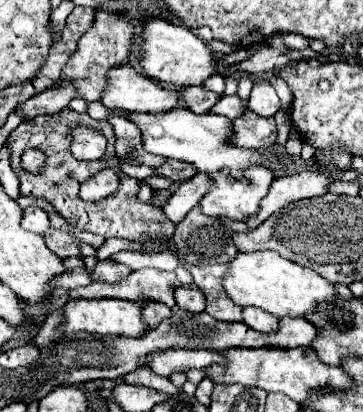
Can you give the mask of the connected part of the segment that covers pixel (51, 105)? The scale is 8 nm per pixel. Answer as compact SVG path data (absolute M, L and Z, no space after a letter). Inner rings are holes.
M64 83L64 87L58 89L46 89L22 103L18 103L16 113L24 119L30 121L36 115L54 115L58 111L62 111L64 107L68 107L70 99L74 99L72 95L72 85Z

